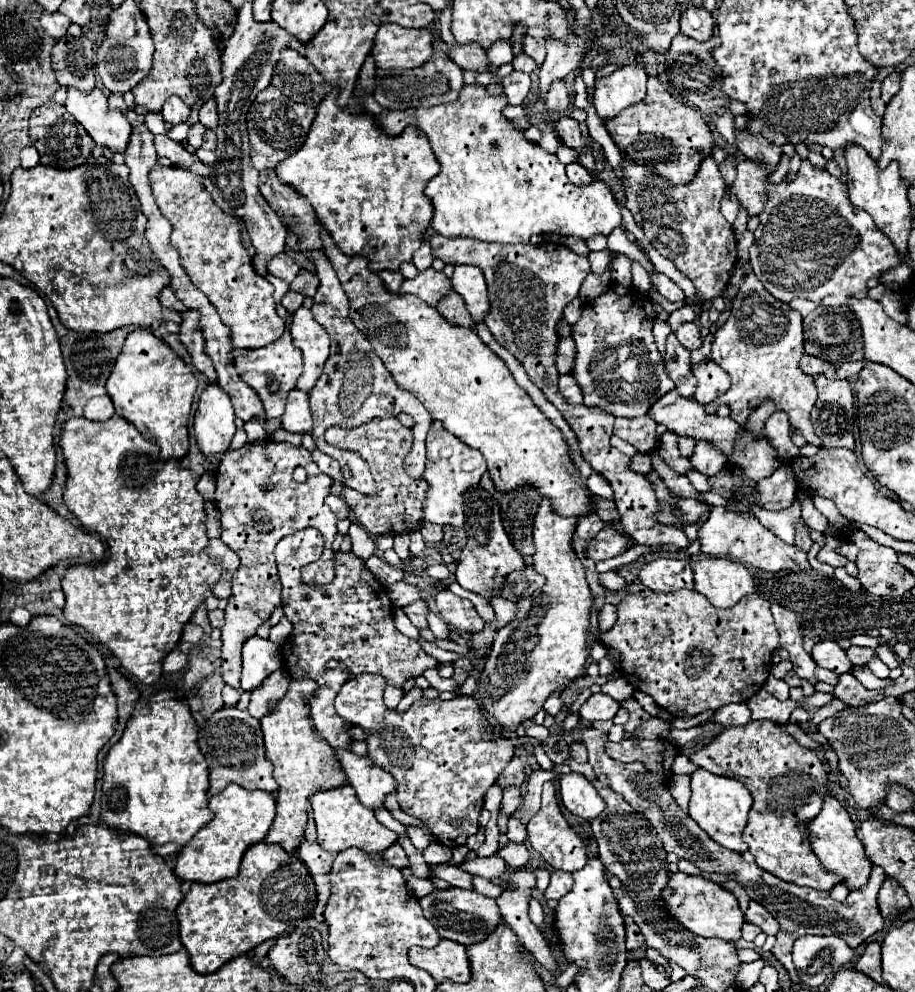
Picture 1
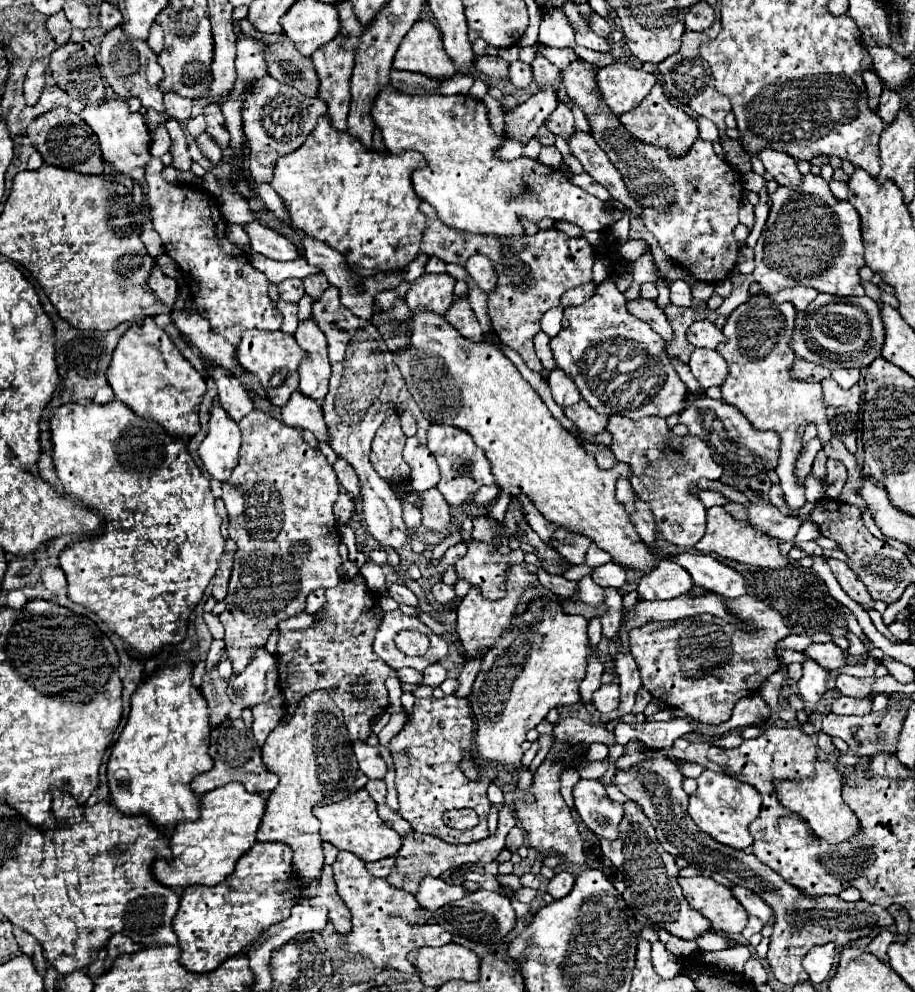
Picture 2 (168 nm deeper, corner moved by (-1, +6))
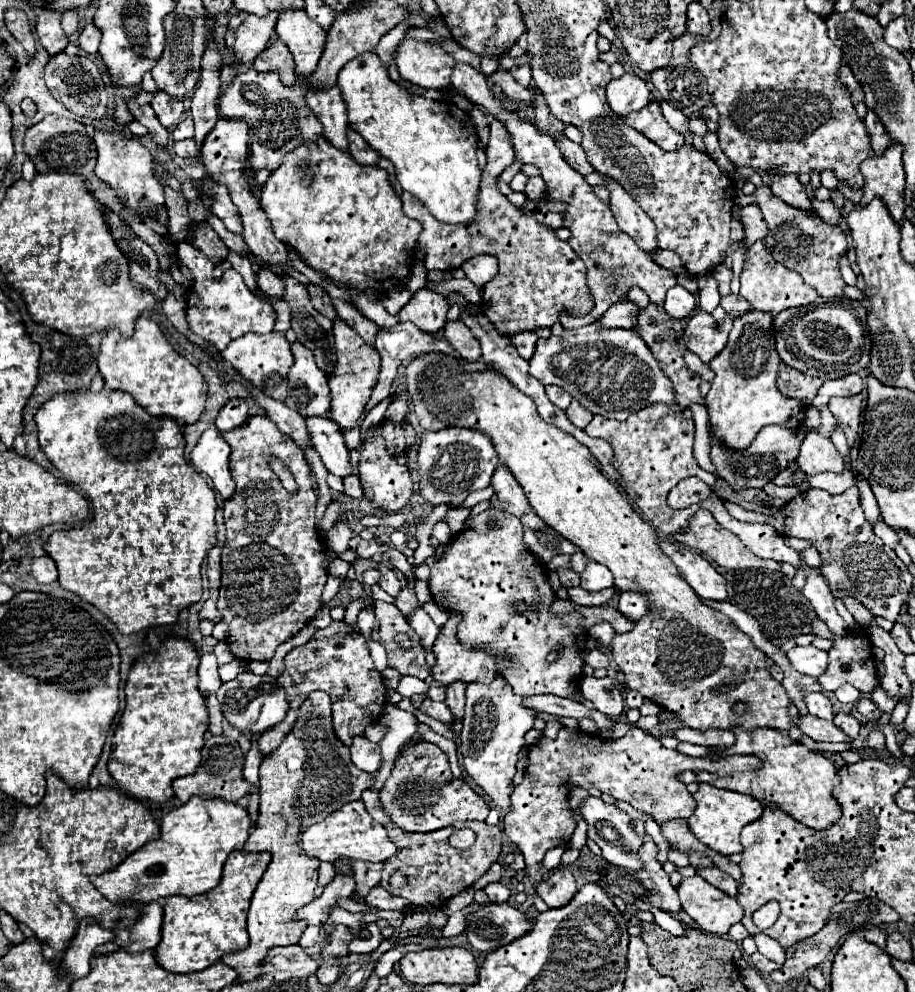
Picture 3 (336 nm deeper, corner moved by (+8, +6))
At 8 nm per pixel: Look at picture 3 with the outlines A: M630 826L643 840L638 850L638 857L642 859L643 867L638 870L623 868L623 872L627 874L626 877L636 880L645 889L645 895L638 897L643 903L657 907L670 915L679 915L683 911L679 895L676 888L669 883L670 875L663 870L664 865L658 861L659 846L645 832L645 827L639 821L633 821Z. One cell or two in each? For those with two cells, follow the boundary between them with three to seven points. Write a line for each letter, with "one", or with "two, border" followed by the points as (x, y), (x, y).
A: one

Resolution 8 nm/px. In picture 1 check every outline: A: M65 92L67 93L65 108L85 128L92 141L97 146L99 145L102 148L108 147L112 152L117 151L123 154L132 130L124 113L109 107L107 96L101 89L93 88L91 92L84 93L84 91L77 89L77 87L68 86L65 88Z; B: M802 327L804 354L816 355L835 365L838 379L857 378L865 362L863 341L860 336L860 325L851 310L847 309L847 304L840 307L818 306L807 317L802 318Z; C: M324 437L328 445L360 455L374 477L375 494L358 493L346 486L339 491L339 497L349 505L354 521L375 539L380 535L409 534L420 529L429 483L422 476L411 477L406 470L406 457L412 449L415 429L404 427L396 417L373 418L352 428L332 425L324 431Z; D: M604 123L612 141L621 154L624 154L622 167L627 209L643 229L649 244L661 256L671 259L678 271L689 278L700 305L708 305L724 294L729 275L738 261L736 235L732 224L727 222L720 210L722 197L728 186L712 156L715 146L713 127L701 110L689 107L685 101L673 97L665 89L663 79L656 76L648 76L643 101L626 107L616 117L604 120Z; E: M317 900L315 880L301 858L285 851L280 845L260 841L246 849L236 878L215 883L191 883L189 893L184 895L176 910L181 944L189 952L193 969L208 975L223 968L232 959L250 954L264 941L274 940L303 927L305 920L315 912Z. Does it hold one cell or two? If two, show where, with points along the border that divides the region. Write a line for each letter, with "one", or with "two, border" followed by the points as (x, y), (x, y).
A: one
B: two, border (864, 361), (845, 360), (837, 368)
C: one
D: two, border (624, 156), (649, 167), (675, 185), (689, 182), (700, 163), (711, 156)
E: one

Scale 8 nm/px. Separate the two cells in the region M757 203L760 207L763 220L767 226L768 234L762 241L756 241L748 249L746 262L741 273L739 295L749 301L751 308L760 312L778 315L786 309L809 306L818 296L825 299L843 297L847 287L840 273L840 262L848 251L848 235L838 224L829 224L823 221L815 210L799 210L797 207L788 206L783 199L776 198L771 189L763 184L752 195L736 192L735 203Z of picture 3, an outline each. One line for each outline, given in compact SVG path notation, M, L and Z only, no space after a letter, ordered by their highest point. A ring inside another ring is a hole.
M765 184L757 188L752 195L736 192L735 203L753 202L758 204L765 220L768 234L762 240L770 250L772 259L797 273L806 285L815 288L818 296L825 299L843 297L847 285L840 273L840 262L848 251L847 233L843 232L838 224L823 221L815 210L799 210L797 207L788 206L783 199L776 198Z
M756 241L748 249L746 262L741 273L739 295L749 301L751 308L760 312L778 315L786 309L809 306L818 297L814 287L806 285L797 273L772 259L770 250L762 241Z

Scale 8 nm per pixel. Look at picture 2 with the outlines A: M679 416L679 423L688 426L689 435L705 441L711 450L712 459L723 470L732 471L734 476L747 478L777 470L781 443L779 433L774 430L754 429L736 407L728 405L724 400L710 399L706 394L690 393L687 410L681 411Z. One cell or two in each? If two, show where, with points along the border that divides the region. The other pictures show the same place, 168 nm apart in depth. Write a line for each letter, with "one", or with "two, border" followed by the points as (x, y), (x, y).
A: one

